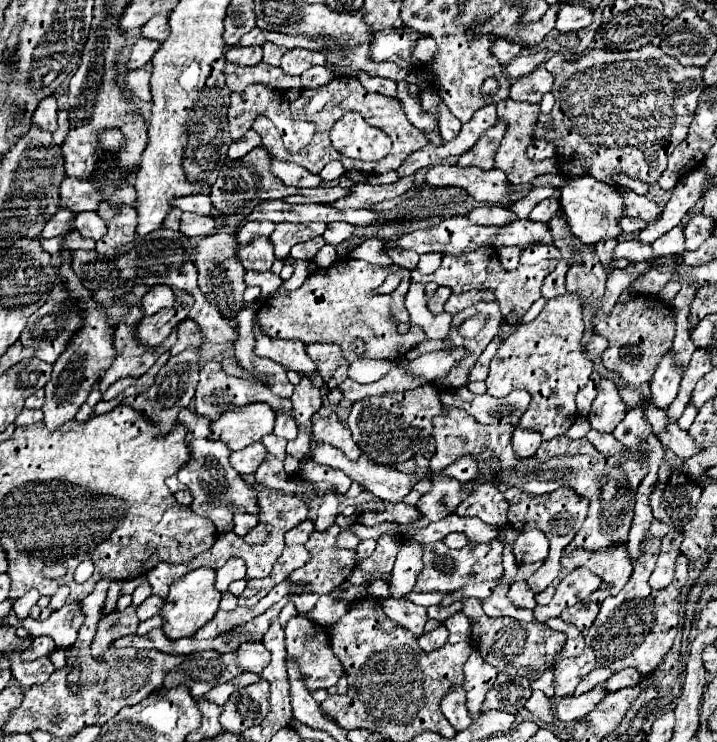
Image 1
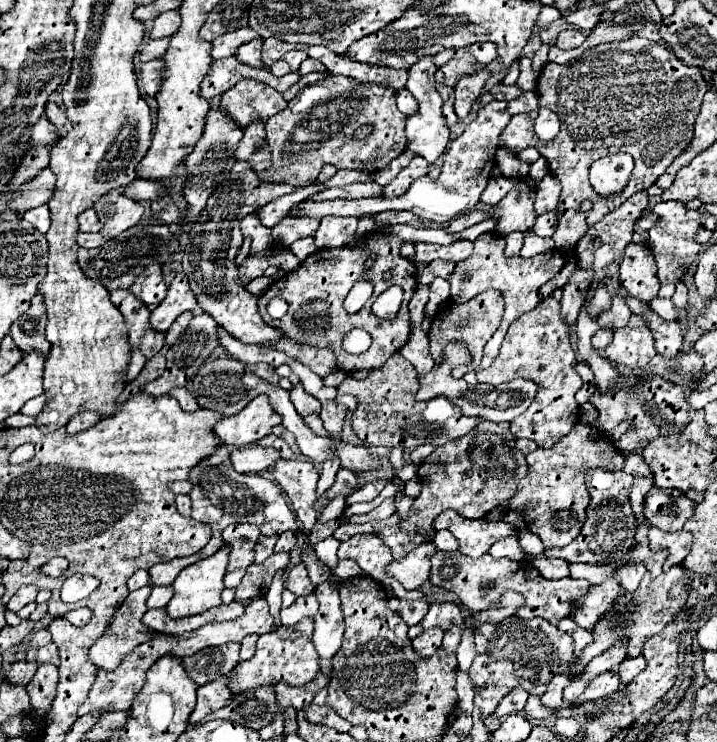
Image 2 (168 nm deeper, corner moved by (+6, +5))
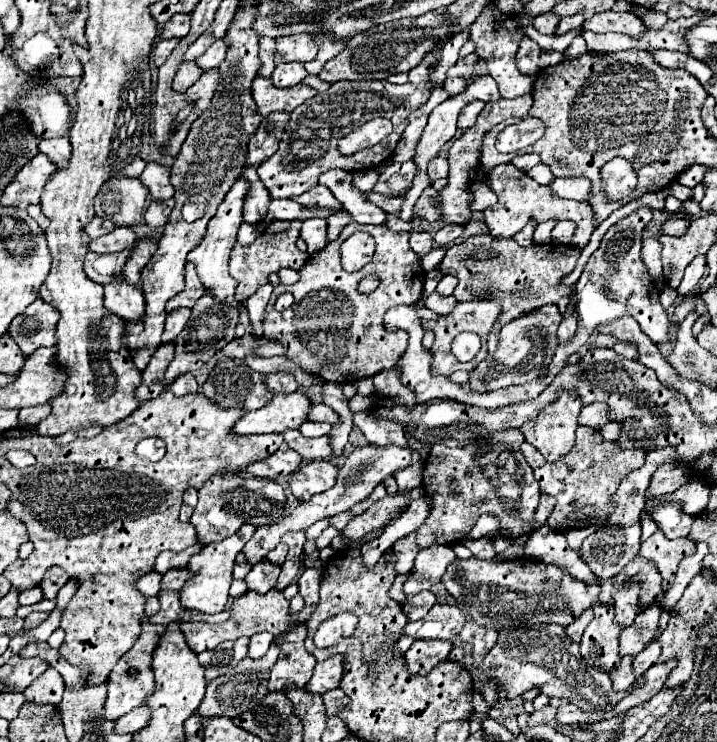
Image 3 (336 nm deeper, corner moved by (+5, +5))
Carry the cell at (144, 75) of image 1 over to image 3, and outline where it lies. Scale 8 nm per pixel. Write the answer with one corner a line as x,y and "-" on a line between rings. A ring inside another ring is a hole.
182,62
174,76
174,90
186,92
200,76
202,76
202,70
196,66
196,62

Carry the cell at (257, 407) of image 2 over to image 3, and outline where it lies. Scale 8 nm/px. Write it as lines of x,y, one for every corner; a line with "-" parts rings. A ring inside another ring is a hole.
296,390
294,394
276,394
272,402
260,410
246,412
242,420
236,422
236,434
268,434
268,432
284,432
288,428
300,428
302,422
308,420
310,398

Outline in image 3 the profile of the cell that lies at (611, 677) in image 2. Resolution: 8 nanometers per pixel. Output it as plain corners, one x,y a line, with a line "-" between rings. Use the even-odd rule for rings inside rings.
624,656
620,668
616,668
616,670
610,672
614,690
628,690
636,682
636,676
632,672
632,660
634,660
632,656

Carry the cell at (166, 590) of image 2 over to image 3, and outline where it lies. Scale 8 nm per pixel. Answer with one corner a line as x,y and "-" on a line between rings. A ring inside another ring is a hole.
188,568
168,570
164,574
164,578
162,578
162,590
180,590
188,578
192,578
192,574
190,574

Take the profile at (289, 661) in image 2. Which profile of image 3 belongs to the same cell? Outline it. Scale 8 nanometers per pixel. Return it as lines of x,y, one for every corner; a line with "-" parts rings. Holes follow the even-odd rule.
298,624
280,644
280,658
270,670
268,688
272,692
282,690
286,684
296,684
300,688
312,678
316,658
304,648
306,638
306,624

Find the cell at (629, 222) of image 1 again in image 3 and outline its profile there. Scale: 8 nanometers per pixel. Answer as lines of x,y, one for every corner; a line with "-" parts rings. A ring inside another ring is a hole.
670,218
668,222
664,222
664,232
670,236
682,236
688,230
688,220
684,218

